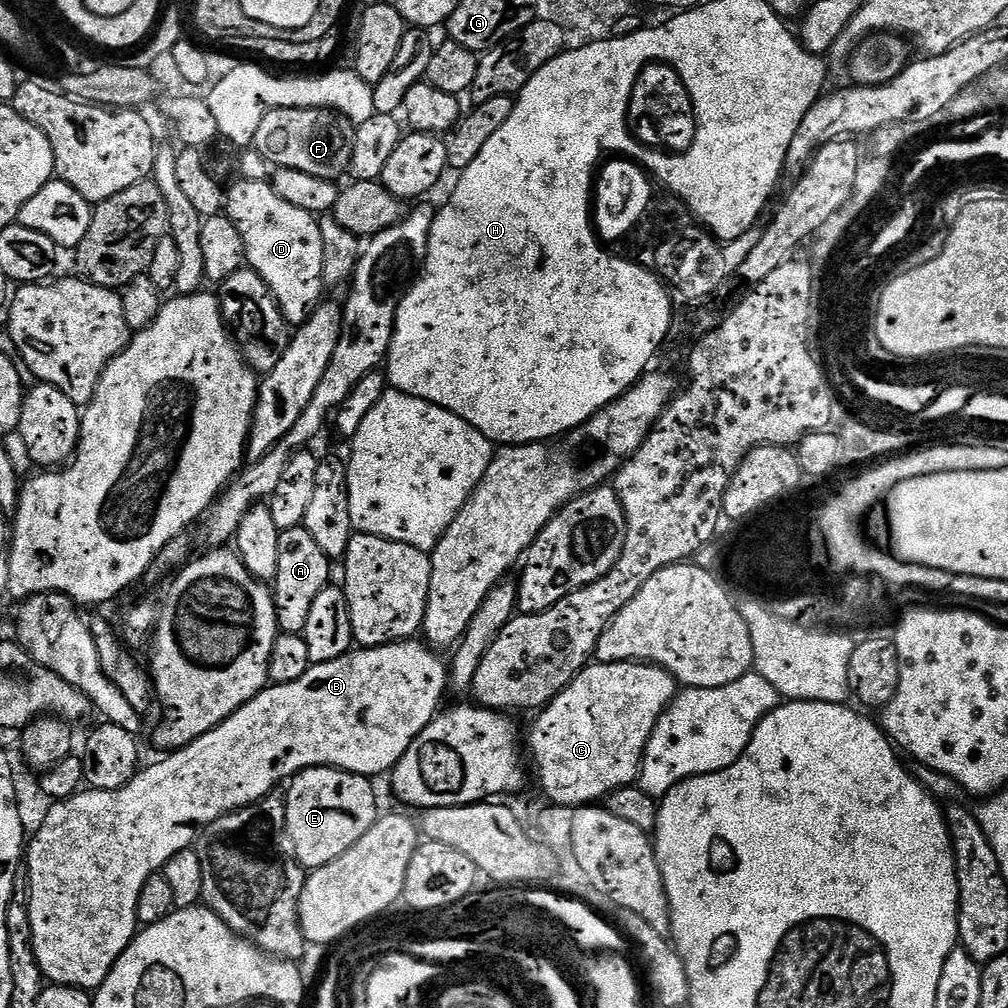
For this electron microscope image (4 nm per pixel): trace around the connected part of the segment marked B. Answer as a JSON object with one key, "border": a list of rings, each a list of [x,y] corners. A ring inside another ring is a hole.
{"border":[[[419,639],[395,640],[393,644],[383,644],[377,648],[357,647],[349,651],[346,656],[334,658],[334,662],[314,664],[298,678],[298,682],[289,684],[272,684],[259,692],[250,702],[242,705],[230,718],[226,718],[214,730],[202,734],[194,743],[185,748],[175,749],[164,762],[149,768],[141,767],[136,776],[126,785],[113,792],[97,792],[95,790],[80,790],[75,795],[64,800],[57,800],[53,808],[44,816],[36,837],[31,837],[26,848],[26,872],[28,868],[28,921],[32,927],[32,952],[41,972],[52,984],[65,984],[68,988],[83,988],[95,990],[110,974],[110,970],[118,962],[118,958],[130,946],[130,942],[138,931],[136,911],[138,898],[142,894],[142,886],[151,876],[157,875],[165,864],[182,850],[193,847],[198,840],[198,830],[203,830],[218,818],[228,812],[236,812],[239,808],[249,808],[251,804],[258,804],[266,796],[273,795],[280,783],[291,781],[292,777],[308,768],[340,768],[344,772],[353,772],[359,776],[377,778],[391,773],[396,763],[406,754],[410,742],[422,734],[422,730],[441,711],[440,699],[444,691],[450,688],[450,668],[447,663],[440,661],[441,653],[433,650],[427,643]]]}

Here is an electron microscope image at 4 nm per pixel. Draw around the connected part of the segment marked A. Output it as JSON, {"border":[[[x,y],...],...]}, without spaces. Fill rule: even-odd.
{"border":[[[303,526],[281,531],[278,538],[278,570],[274,581],[274,599],[276,601],[276,623],[281,633],[303,633],[310,606],[323,588],[329,587],[333,565],[328,556],[310,538]]]}

